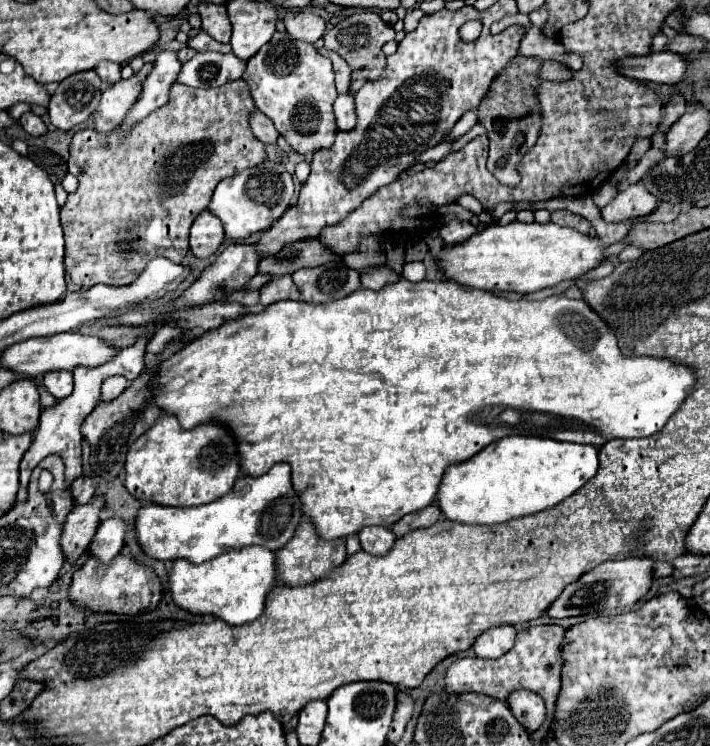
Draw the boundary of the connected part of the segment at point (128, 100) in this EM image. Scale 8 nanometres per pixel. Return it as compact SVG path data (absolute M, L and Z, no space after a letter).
M141 68L137 72L137 76L133 76L129 80L121 80L101 94L99 106L93 112L97 132L109 134L111 130L117 128L117 124L121 124L121 120L125 118L125 112L131 108L131 104L141 94L141 80L145 76L147 74Z

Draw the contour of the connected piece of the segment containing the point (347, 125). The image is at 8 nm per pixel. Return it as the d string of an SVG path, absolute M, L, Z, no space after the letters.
M339 94L337 100L333 102L333 110L335 110L335 120L337 120L337 128L339 130L351 130L355 126L353 96Z

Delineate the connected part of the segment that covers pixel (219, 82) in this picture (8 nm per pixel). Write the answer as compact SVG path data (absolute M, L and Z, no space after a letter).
M197 52L181 66L177 82L193 88L223 86L231 80L239 80L245 72L245 66L247 62L237 58L233 52Z

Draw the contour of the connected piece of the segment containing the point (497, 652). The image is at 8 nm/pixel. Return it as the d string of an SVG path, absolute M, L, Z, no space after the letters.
M495 626L477 636L473 652L479 658L499 658L515 644L515 626Z

